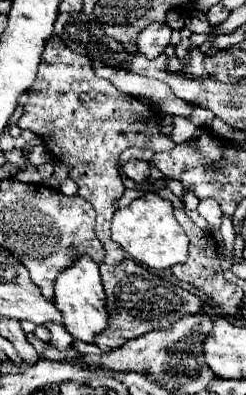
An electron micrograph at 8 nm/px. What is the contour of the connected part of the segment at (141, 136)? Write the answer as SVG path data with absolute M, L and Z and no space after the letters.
M55 35L45 45L37 83L27 93L29 101L25 103L25 113L17 125L39 135L51 155L69 167L69 177L77 183L79 195L87 199L97 213L95 233L105 249L103 263L119 265L127 259L127 253L109 235L115 203L125 193L123 181L117 175L119 155L127 147L171 151L175 143L171 137L159 133L151 107L139 103L131 95L119 93L107 79L97 77L89 59L71 53L71 49L67 49L67 45L63 45Z

